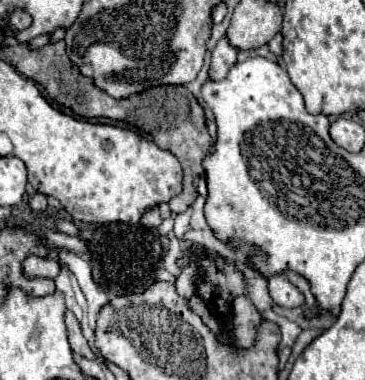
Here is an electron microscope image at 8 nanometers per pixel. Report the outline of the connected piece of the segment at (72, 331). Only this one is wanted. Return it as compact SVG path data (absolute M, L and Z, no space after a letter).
M66 312L66 326L68 326L70 348L72 348L76 354L80 354L80 356L84 356L84 358L88 358L88 360L96 360L92 348L90 348L88 342L84 340L84 336L82 336L82 332L80 332L80 324L78 324L78 320L76 320L76 316L74 316L72 312Z

